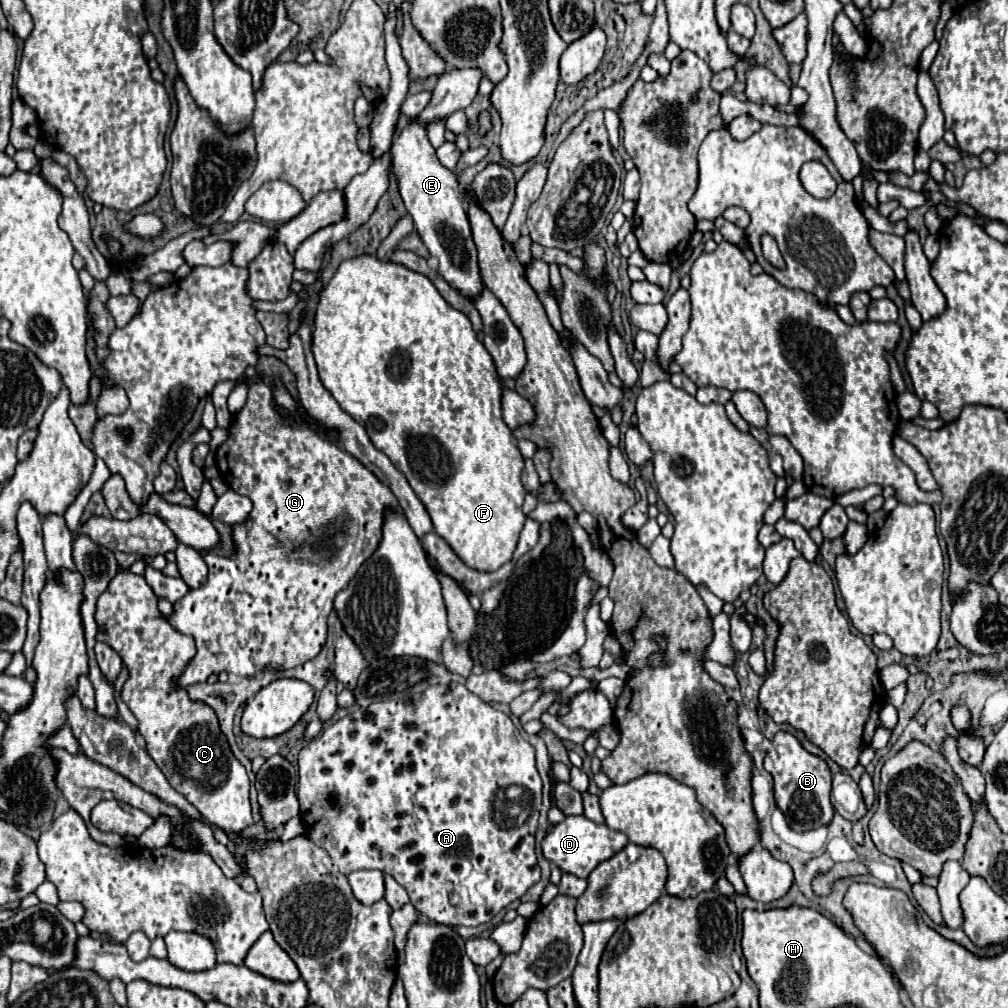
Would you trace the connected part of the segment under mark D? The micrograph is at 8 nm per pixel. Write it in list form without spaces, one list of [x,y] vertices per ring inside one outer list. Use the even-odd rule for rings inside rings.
[[[568,816],[564,822],[550,828],[542,842],[544,856],[554,862],[562,872],[570,872],[578,878],[588,878],[588,874],[604,860],[618,854],[628,844],[628,836],[622,832],[612,832],[606,824],[596,824],[586,816]]]

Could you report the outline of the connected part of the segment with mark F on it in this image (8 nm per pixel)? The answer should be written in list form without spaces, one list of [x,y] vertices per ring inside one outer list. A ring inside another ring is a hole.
[[[358,256],[352,260],[344,260],[338,272],[334,274],[334,278],[328,282],[328,286],[322,292],[316,318],[314,318],[312,352],[318,364],[320,380],[326,386],[326,390],[334,396],[334,400],[340,404],[344,412],[348,412],[356,422],[360,422],[360,426],[364,426],[372,444],[380,452],[384,452],[392,460],[392,464],[406,476],[412,490],[426,506],[432,518],[432,524],[434,524],[434,532],[450,544],[450,548],[458,554],[458,558],[466,566],[472,566],[474,570],[480,570],[480,572],[492,572],[492,570],[498,570],[504,562],[510,562],[516,550],[516,544],[518,544],[518,536],[524,528],[524,520],[526,520],[522,512],[526,492],[520,482],[524,460],[516,446],[512,430],[502,420],[502,406],[500,406],[502,384],[500,384],[494,360],[488,354],[488,350],[482,346],[482,342],[476,338],[476,332],[472,330],[468,316],[448,306],[448,302],[444,302],[440,292],[432,286],[432,282],[424,278],[422,274],[416,274],[408,270],[406,266],[400,266],[394,262],[378,260],[376,256]]]

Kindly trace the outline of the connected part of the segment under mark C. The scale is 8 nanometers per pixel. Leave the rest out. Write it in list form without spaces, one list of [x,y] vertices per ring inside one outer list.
[[[118,570],[116,578],[112,578],[108,590],[98,598],[96,604],[96,622],[100,626],[100,632],[96,640],[108,642],[122,658],[122,662],[130,670],[130,678],[126,680],[122,688],[122,700],[128,704],[128,708],[134,712],[138,724],[140,724],[140,736],[146,742],[148,754],[154,758],[158,768],[164,772],[168,782],[174,790],[184,794],[184,798],[200,812],[200,816],[228,832],[228,834],[240,834],[244,828],[252,824],[252,812],[250,812],[250,782],[244,766],[234,758],[230,752],[230,746],[224,738],[224,734],[218,728],[216,714],[212,708],[208,708],[202,702],[192,702],[184,688],[174,684],[174,678],[180,676],[190,662],[190,658],[196,654],[194,638],[184,636],[176,632],[160,614],[158,610],[158,598],[154,596],[152,588],[146,584],[142,576],[130,574],[128,570]]]

